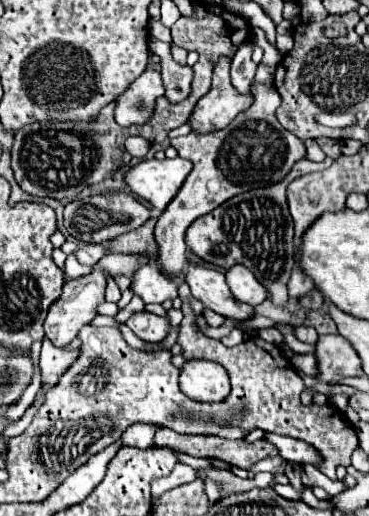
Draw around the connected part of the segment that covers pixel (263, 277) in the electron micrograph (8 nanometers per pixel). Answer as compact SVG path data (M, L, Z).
M326 158L324 162L300 160L300 164L294 164L292 172L282 182L230 198L228 202L214 208L210 214L204 214L194 220L194 224L186 232L186 246L204 262L210 262L220 268L244 264L268 290L272 304L284 306L288 302L288 280L294 268L294 224L286 204L286 186L298 176L316 170L326 170L330 164L332 158Z

